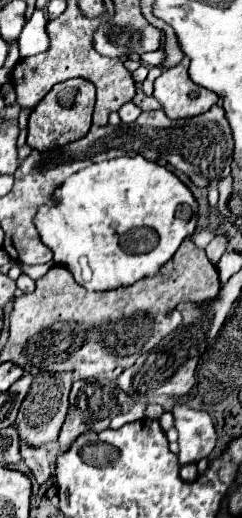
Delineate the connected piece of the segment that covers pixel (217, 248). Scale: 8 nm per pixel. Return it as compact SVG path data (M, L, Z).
M216 236L216 238L210 242L210 246L206 248L208 260L210 260L212 264L216 264L216 262L220 260L220 256L224 254L224 248L226 248L226 238L220 238L220 236Z

